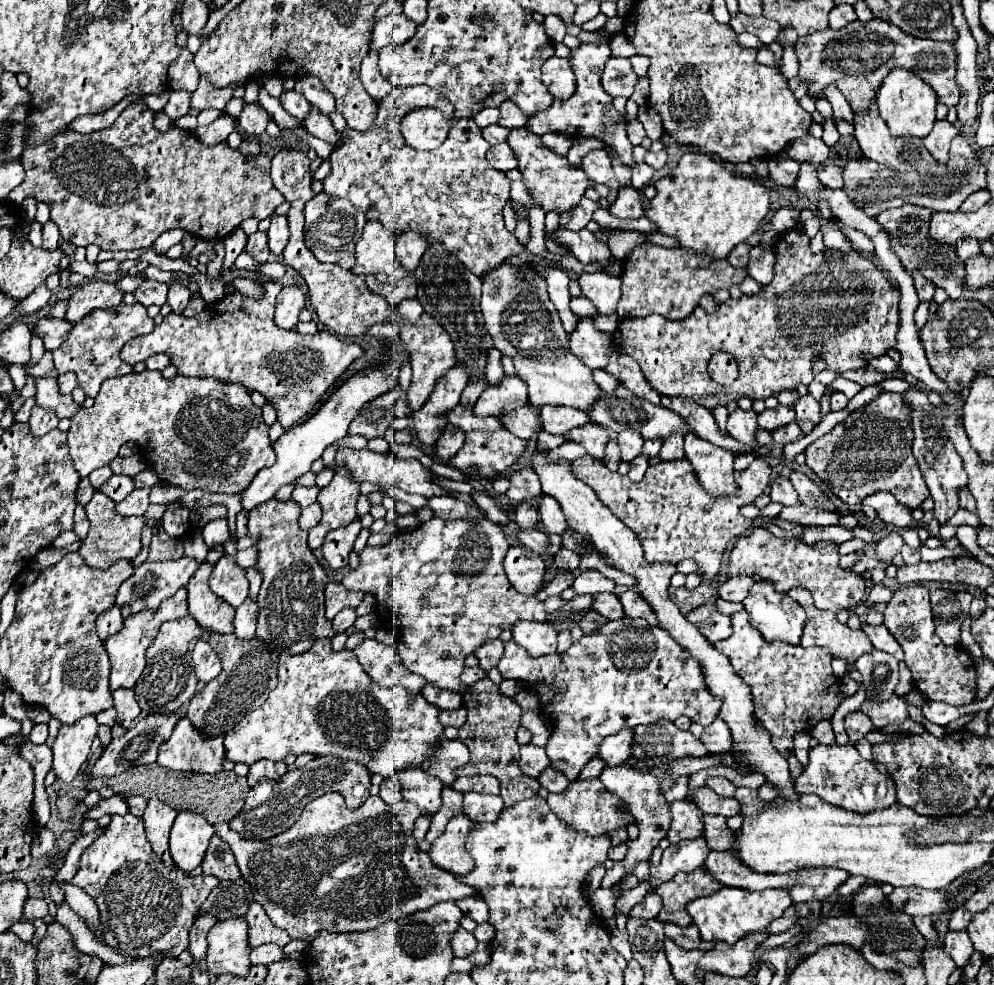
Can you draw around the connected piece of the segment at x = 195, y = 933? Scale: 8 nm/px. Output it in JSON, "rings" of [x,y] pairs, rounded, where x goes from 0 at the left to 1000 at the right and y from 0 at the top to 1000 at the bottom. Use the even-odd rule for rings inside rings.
{"rings":[[[203,931],[203,933],[199,933],[199,935],[195,935],[195,939],[193,939],[193,943],[191,943],[191,959],[189,959],[189,965],[191,965],[191,970],[195,972],[195,976],[197,978],[201,978],[203,974],[207,974],[207,949],[209,949],[209,945],[211,945],[211,941],[217,937],[217,933],[215,931]]]}

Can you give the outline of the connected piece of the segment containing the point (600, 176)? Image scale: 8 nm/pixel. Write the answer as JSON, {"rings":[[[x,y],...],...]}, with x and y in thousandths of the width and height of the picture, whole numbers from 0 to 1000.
{"rings":[[[600,151],[594,153],[588,161],[586,161],[586,174],[590,174],[590,180],[598,186],[608,186],[614,190],[612,196],[612,204],[616,206],[620,202],[622,196],[622,184],[618,180],[618,174],[614,170],[614,157],[610,151]]]}

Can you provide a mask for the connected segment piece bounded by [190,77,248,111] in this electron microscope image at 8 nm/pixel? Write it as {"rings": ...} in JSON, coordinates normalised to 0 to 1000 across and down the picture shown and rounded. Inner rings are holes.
{"rings":[[[207,78],[201,80],[199,84],[199,90],[193,94],[193,101],[191,101],[191,109],[193,111],[209,111],[209,109],[215,109],[219,113],[225,113],[227,105],[233,101],[233,92],[237,90],[240,86],[246,87],[249,82],[245,84],[236,84],[231,86],[231,88],[225,88],[225,90],[217,90],[211,86],[211,82]]]}

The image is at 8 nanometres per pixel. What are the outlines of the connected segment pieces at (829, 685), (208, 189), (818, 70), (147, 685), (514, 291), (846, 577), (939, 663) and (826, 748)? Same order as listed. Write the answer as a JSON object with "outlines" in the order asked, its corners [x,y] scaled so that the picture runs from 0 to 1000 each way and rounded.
{"outlines":[[[[751,620],[736,624],[736,645],[718,655],[728,663],[738,681],[757,699],[761,730],[775,744],[779,758],[791,766],[799,760],[797,748],[803,742],[815,742],[821,732],[837,730],[839,720],[845,716],[843,689],[837,685],[837,665],[831,659],[809,659],[793,653],[773,653],[765,643],[757,643],[757,635],[751,635]]],[[[143,103],[131,105],[107,131],[89,137],[66,133],[52,137],[50,143],[40,147],[26,145],[20,163],[26,182],[20,190],[10,194],[8,202],[12,206],[22,206],[26,200],[44,204],[50,210],[50,222],[58,228],[62,243],[76,251],[99,249],[105,255],[147,253],[163,235],[175,230],[181,230],[199,243],[221,245],[245,222],[268,222],[282,206],[286,206],[286,200],[272,184],[270,157],[249,159],[239,151],[231,151],[227,145],[207,149],[179,127],[173,127],[163,135],[155,129],[155,113]]],[[[877,19],[871,23],[859,21],[845,31],[839,31],[837,27],[831,31],[821,31],[817,36],[805,38],[799,50],[805,62],[803,78],[805,82],[813,84],[813,96],[817,101],[827,101],[829,90],[833,86],[841,86],[861,115],[871,115],[875,111],[889,76],[901,68],[909,68],[926,76],[930,84],[942,92],[944,103],[954,109],[960,109],[966,98],[966,90],[960,82],[962,54],[958,44],[944,44],[911,36],[887,19]]],[[[191,624],[177,630],[163,632],[157,649],[147,661],[147,677],[143,681],[143,687],[135,695],[135,704],[139,706],[139,716],[143,718],[141,728],[177,724],[183,716],[187,716],[197,706],[199,689],[195,685],[189,653],[199,645],[203,645],[203,637]]],[[[515,259],[509,263],[509,267],[503,267],[501,271],[483,279],[483,283],[483,312],[489,336],[493,336],[497,352],[517,366],[519,379],[529,387],[533,411],[545,413],[553,409],[594,419],[594,415],[604,407],[606,395],[598,387],[596,375],[573,356],[571,340],[557,308],[551,302],[547,279],[537,275],[535,267]]],[[[759,535],[759,539],[753,545],[744,545],[734,559],[732,568],[732,588],[742,584],[757,584],[767,586],[779,592],[783,600],[793,600],[797,596],[811,596],[817,600],[819,614],[823,618],[843,620],[859,616],[869,608],[869,588],[867,584],[853,580],[847,580],[843,576],[843,555],[835,549],[823,549],[819,555],[813,555],[807,547],[783,547],[769,535]]],[[[930,594],[911,596],[899,600],[897,608],[891,612],[889,635],[901,647],[909,659],[909,671],[918,681],[918,689],[924,702],[928,702],[934,712],[950,712],[956,716],[974,716],[982,708],[982,679],[978,667],[964,657],[952,657],[940,643],[936,600]]],[[[821,756],[815,760],[813,777],[801,791],[801,803],[803,805],[819,805],[829,815],[839,815],[839,819],[851,819],[851,823],[879,823],[889,821],[901,815],[901,801],[899,793],[885,785],[879,775],[865,769],[859,756]]]]}

